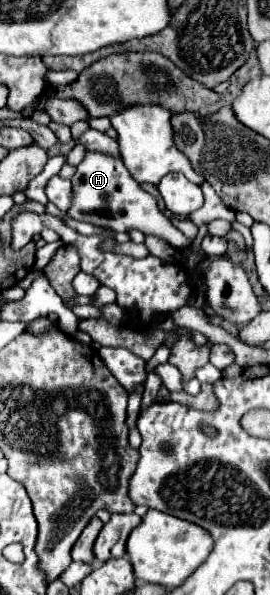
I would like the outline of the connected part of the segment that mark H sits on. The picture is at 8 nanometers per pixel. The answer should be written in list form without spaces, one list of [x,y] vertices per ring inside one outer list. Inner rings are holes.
[[[87,151],[71,181],[73,181],[75,199],[73,199],[73,207],[69,209],[69,217],[93,225],[105,225],[115,231],[139,229],[143,233],[153,233],[165,239],[171,247],[181,247],[181,249],[191,247],[191,241],[187,241],[187,237],[179,229],[175,229],[171,221],[159,211],[157,201],[139,187],[139,183],[131,177],[131,173],[127,173],[127,167],[123,165],[121,157],[107,157],[103,153]]]

